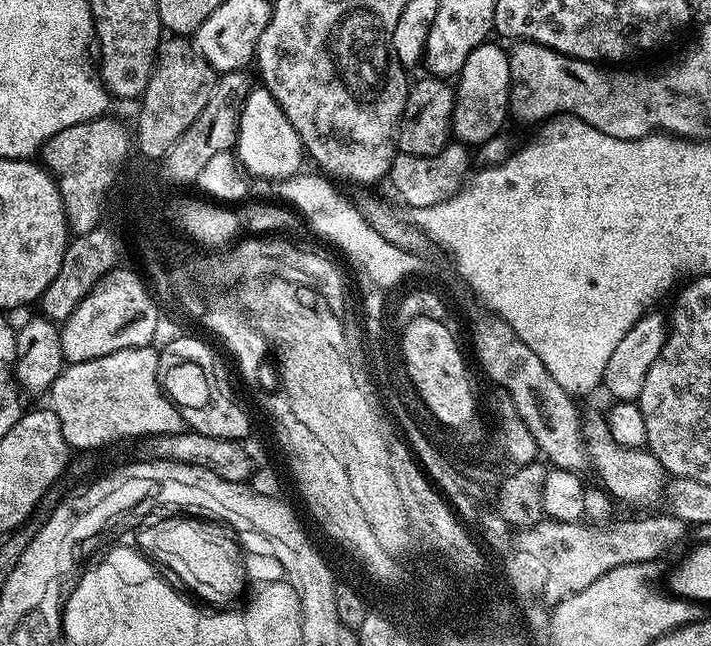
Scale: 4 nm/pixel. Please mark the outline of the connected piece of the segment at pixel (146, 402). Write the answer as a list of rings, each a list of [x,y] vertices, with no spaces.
[[[149,346],[68,364],[52,383],[50,407],[58,422],[62,422],[69,449],[88,450],[84,448],[100,448],[111,440],[126,440],[130,436],[147,438],[185,431],[184,419],[160,386],[159,361],[159,351]]]

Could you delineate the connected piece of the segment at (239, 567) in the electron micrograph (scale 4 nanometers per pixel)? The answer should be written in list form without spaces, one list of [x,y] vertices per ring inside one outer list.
[[[172,514],[169,520],[151,524],[138,533],[139,551],[151,557],[157,565],[165,564],[189,588],[189,593],[197,592],[201,596],[199,599],[208,606],[231,605],[231,600],[243,594],[245,557],[241,545],[228,537],[228,529],[223,523],[197,518],[192,514]]]

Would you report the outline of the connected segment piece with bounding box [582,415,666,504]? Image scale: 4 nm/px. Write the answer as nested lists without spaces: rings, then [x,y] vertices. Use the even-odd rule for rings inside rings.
[[[603,415],[592,416],[583,421],[582,433],[586,449],[586,460],[589,465],[596,467],[599,483],[603,485],[609,495],[620,500],[645,500],[646,503],[657,503],[663,493],[666,483],[664,467],[654,458],[647,447],[628,448],[613,438],[608,428],[608,421]],[[620,499],[620,500],[619,500]]]

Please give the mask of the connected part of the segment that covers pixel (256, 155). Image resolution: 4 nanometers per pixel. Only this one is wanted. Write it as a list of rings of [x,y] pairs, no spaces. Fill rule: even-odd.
[[[253,87],[244,103],[240,105],[234,152],[247,173],[253,172],[254,175],[261,176],[262,179],[269,180],[269,182],[285,180],[287,176],[295,176],[301,171],[300,163],[306,160],[306,149],[300,141],[300,135],[294,130],[294,126],[290,126],[290,118],[286,118],[282,106],[273,98],[268,88]]]

